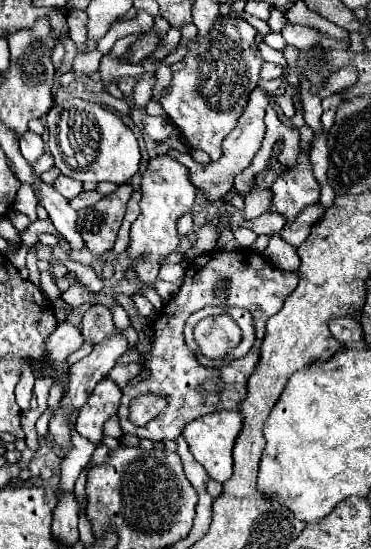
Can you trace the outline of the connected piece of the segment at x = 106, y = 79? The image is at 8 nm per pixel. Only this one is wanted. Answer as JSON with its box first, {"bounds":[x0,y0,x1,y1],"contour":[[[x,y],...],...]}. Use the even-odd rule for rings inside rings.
{"bounds":[99,52,145,88],"contour":[[[111,52],[103,54],[103,58],[101,58],[99,74],[101,74],[103,88],[107,88],[109,84],[117,84],[117,80],[123,76],[137,76],[139,72],[145,72],[141,64],[127,64],[127,62],[115,58]]]}

